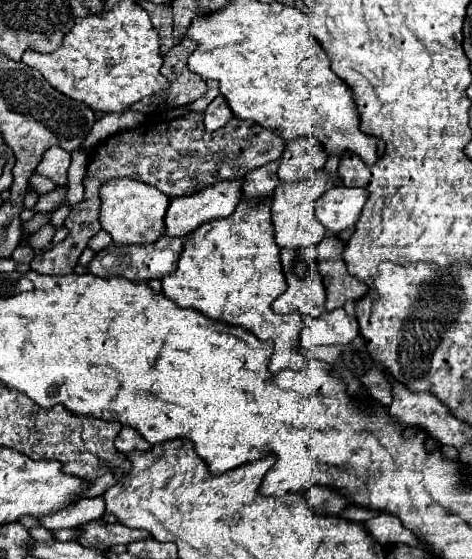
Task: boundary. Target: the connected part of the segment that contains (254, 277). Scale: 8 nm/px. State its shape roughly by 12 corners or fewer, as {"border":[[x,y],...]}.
{"border":[[270,203],[200,225],[162,293],[302,371]]}

